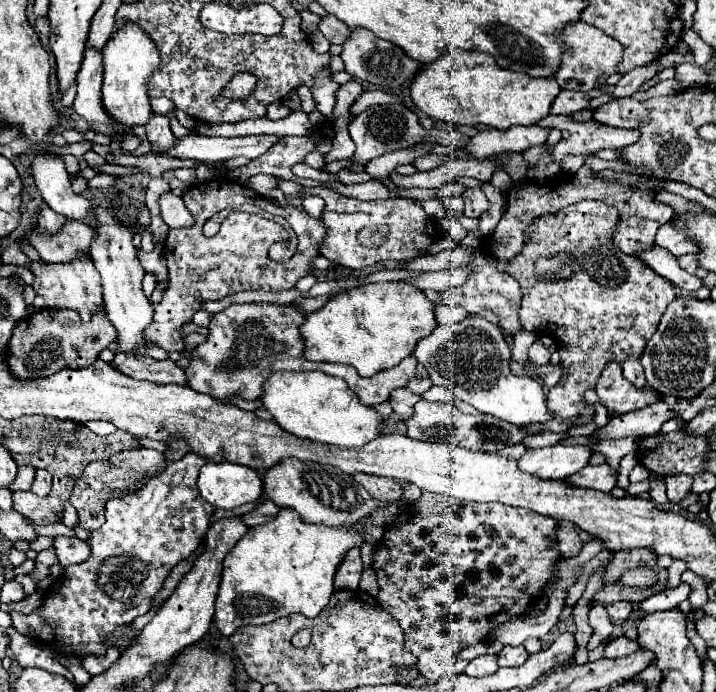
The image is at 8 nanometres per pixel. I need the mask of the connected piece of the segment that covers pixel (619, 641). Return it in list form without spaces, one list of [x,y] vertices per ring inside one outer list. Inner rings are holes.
[[[618,636],[614,638],[612,642],[606,644],[606,650],[604,650],[604,656],[606,658],[620,658],[620,656],[628,656],[632,652],[636,652],[640,646],[636,640],[630,640],[626,636]]]

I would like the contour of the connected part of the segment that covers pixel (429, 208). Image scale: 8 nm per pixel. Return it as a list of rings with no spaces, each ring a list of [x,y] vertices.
[[[420,200],[418,203],[422,206],[426,212],[428,212],[428,216],[430,218],[436,218],[436,220],[440,220],[440,218],[444,218],[446,216],[446,206],[444,206],[444,202],[442,200]]]

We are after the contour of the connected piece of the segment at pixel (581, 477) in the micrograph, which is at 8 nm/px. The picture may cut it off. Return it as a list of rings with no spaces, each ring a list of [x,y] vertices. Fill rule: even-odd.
[[[608,464],[586,466],[580,472],[576,472],[574,476],[570,476],[568,482],[572,482],[574,486],[580,486],[580,488],[592,488],[592,490],[600,490],[600,492],[610,492],[618,484],[618,472],[612,470]]]

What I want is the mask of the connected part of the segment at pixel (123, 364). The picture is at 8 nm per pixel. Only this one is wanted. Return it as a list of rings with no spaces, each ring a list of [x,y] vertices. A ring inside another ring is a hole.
[[[116,352],[112,366],[136,380],[150,380],[156,384],[186,384],[184,370],[178,368],[172,360],[154,360],[146,356],[126,356],[126,352]]]

